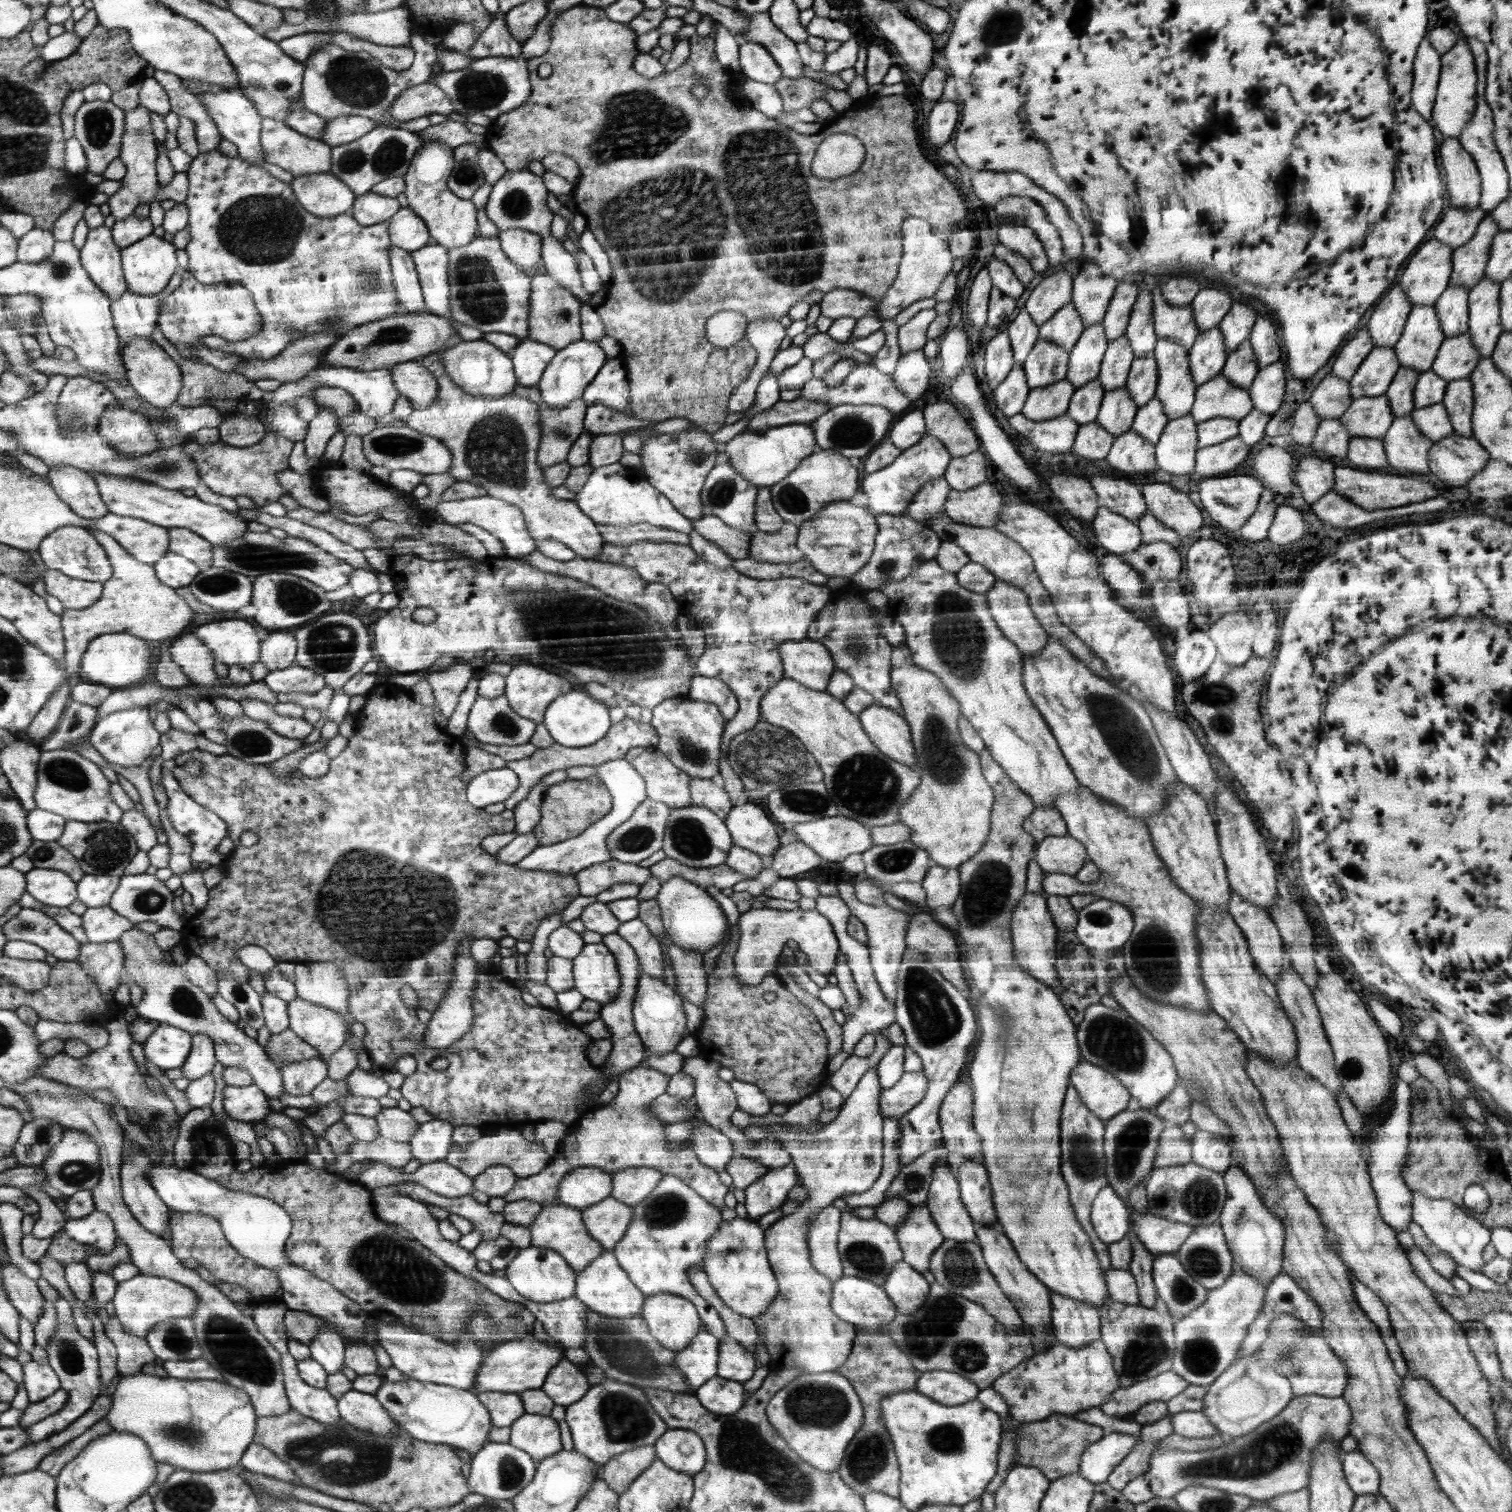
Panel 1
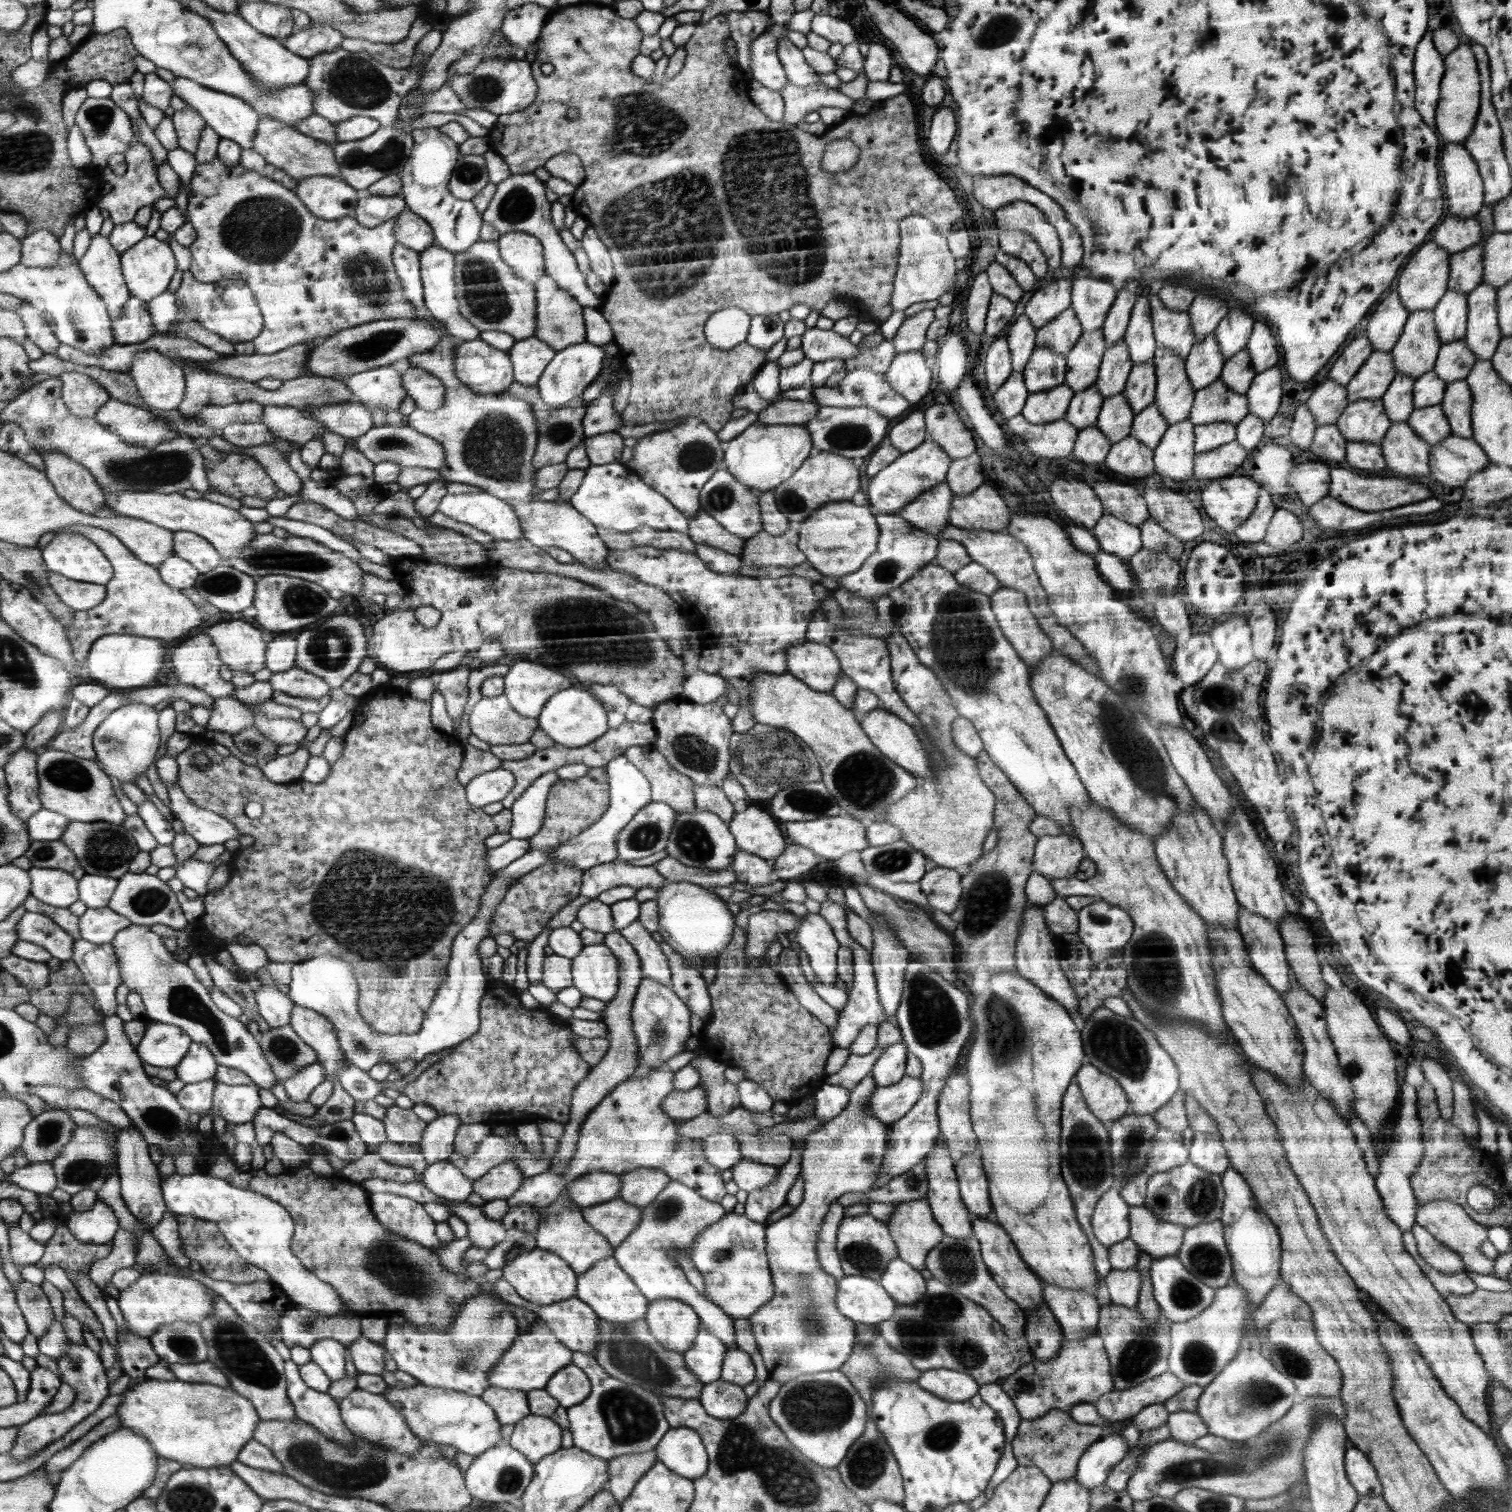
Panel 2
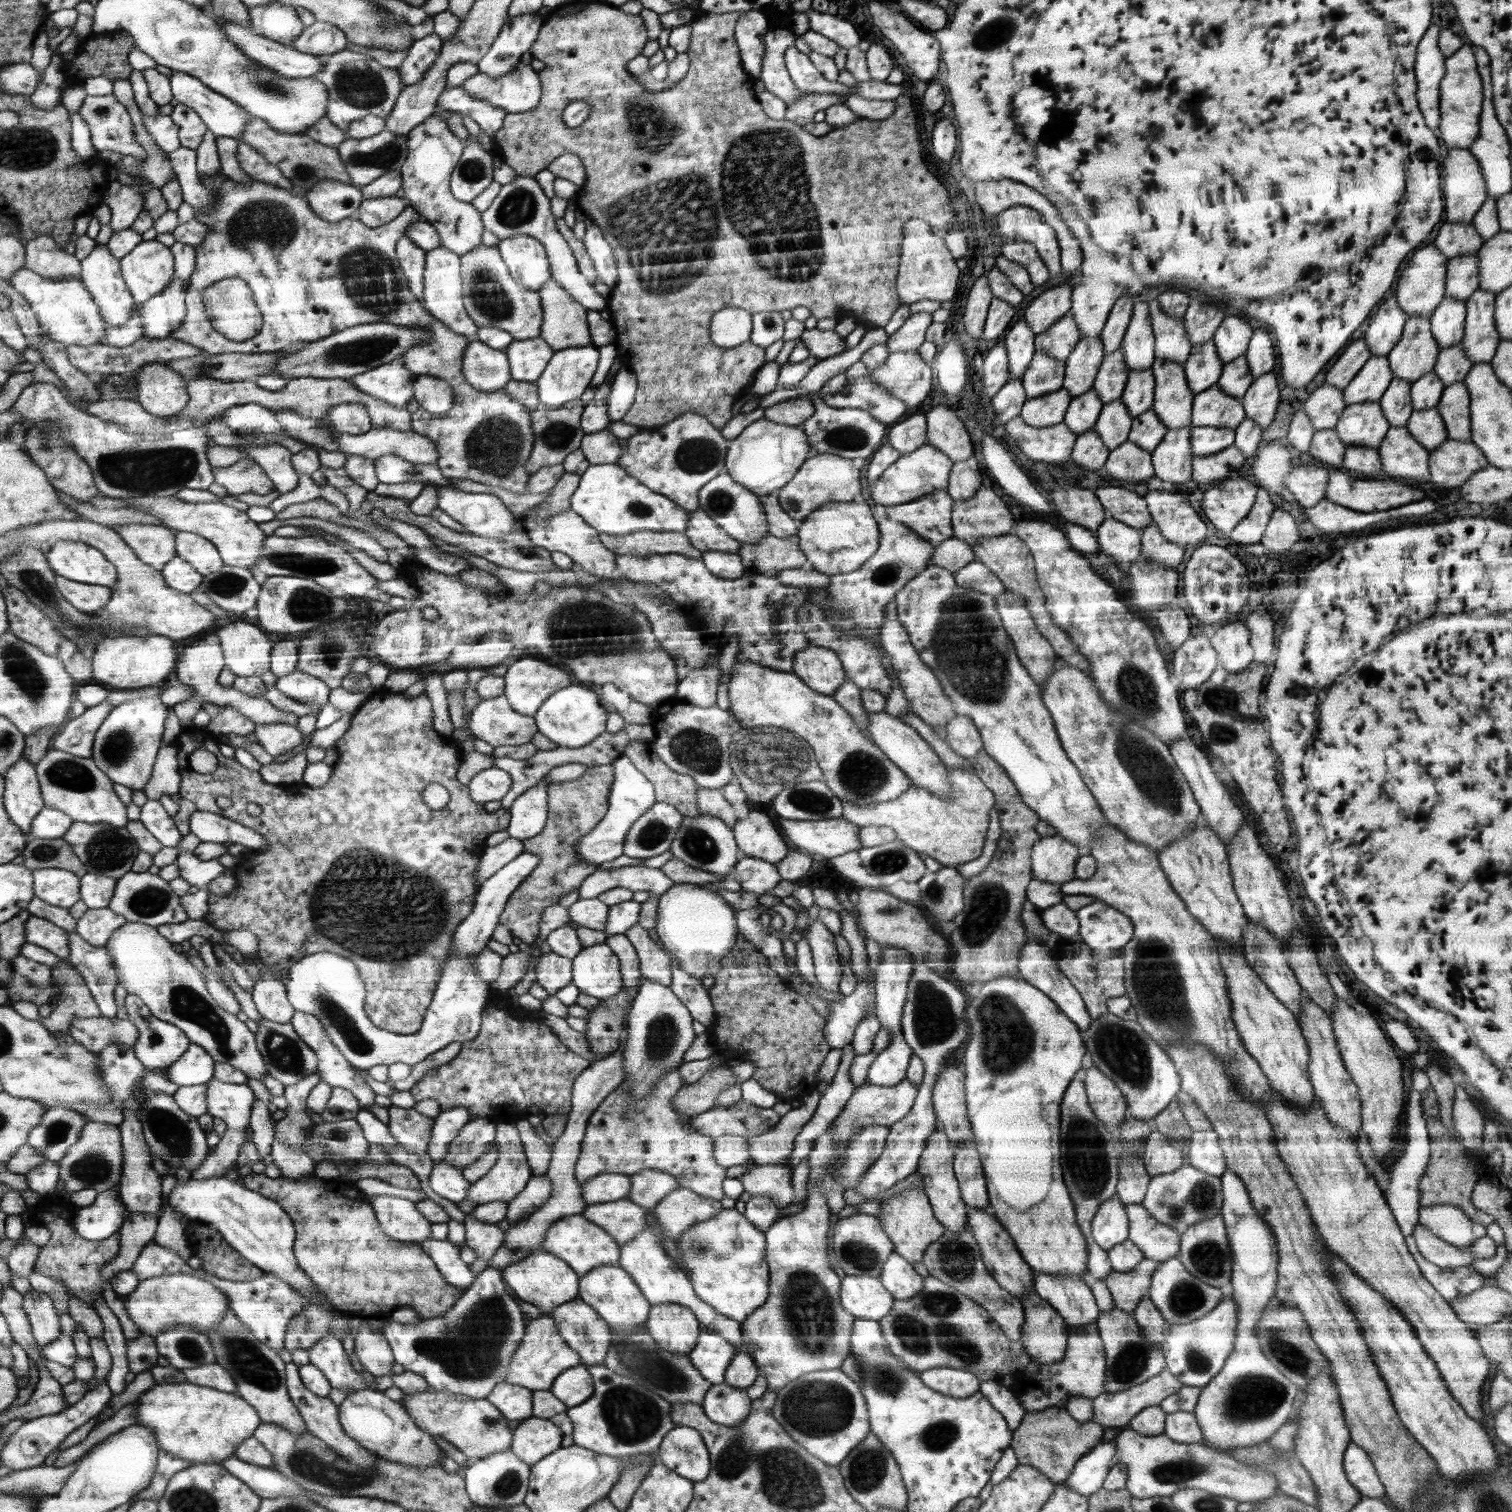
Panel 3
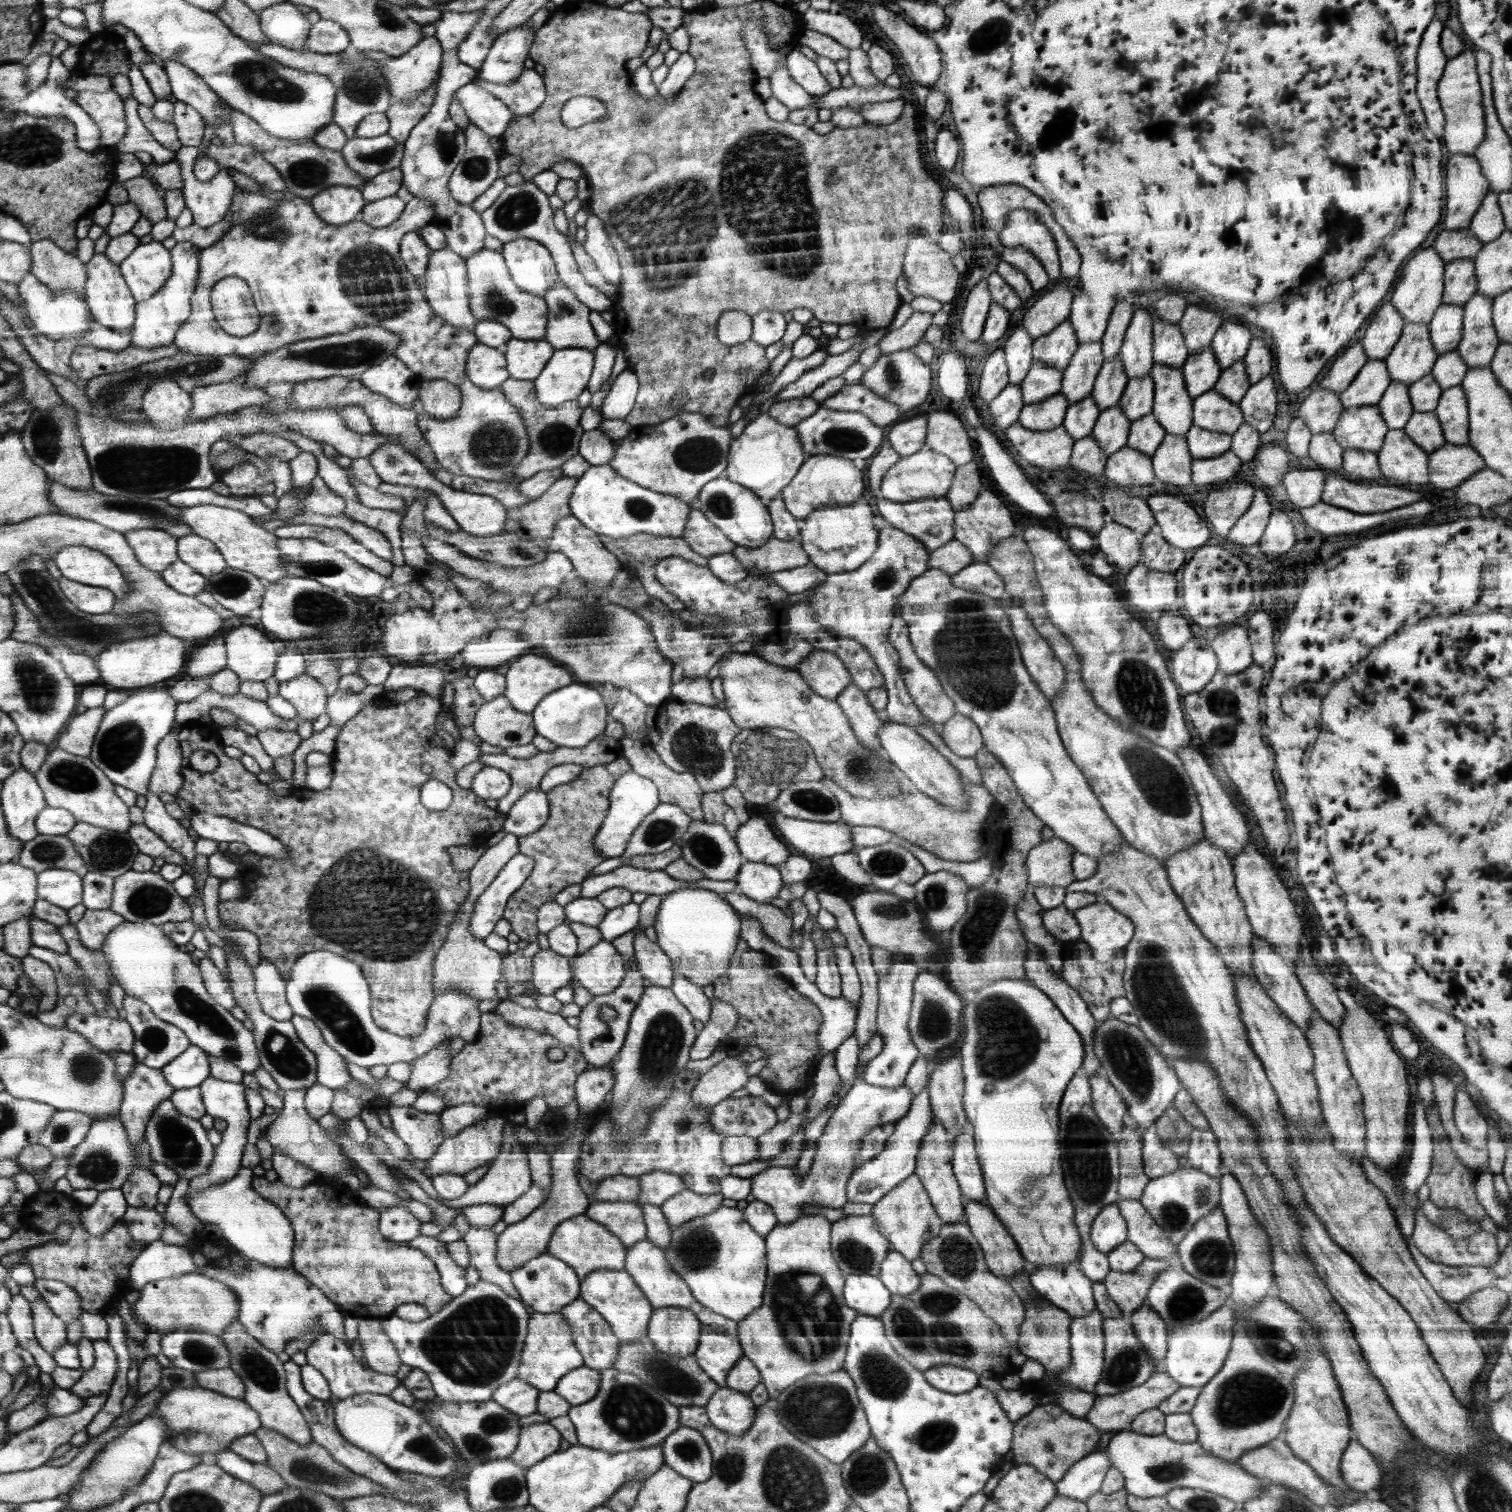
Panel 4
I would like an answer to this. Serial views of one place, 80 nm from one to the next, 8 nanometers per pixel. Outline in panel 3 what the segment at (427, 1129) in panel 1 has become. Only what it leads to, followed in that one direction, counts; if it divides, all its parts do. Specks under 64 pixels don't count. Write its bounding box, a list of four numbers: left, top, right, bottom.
[427,1107,472,1162]

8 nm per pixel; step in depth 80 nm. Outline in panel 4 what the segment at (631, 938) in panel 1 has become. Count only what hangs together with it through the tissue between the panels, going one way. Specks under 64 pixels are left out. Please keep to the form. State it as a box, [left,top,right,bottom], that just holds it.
[634,927,671,988]

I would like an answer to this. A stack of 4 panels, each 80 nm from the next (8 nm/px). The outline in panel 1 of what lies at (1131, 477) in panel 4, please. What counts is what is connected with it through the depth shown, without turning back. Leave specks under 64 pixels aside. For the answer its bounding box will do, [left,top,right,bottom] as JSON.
[1105,428,1157,475]

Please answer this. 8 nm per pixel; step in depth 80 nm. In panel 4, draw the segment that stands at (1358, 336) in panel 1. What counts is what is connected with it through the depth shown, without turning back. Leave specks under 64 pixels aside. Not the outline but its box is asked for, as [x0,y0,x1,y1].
[1320,341,1367,394]

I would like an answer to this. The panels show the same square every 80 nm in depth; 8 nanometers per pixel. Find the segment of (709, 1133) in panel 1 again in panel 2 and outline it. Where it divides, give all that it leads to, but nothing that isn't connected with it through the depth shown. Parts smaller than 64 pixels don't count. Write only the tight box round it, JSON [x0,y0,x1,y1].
[703,1131,744,1170]

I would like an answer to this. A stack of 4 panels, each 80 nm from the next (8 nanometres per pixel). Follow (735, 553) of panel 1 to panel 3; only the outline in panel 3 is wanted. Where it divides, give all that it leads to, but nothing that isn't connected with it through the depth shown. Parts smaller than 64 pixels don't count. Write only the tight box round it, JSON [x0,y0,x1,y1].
[685,509,742,553]

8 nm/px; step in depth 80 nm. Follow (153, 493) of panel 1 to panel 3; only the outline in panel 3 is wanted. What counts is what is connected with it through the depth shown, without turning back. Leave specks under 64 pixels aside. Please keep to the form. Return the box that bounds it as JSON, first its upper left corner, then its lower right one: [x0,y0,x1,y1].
[128,495,267,568]

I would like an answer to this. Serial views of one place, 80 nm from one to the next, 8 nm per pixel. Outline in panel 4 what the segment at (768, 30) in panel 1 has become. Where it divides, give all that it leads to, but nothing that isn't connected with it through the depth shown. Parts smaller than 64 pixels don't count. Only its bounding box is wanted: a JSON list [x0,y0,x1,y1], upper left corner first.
[785,48,833,96]

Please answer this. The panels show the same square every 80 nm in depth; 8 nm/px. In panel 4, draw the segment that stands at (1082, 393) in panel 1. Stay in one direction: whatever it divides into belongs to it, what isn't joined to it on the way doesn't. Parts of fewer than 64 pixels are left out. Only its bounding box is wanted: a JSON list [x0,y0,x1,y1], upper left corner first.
[1063,395,1101,441]

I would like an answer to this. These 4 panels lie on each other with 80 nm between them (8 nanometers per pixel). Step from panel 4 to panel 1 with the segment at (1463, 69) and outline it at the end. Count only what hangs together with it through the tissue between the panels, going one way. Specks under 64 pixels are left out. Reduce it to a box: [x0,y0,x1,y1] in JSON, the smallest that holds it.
[1431,38,1477,137]

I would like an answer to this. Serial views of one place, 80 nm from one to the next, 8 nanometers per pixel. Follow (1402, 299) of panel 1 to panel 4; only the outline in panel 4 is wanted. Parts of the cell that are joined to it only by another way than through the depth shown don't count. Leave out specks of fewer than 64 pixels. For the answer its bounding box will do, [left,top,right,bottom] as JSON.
[1360,301,1405,360]

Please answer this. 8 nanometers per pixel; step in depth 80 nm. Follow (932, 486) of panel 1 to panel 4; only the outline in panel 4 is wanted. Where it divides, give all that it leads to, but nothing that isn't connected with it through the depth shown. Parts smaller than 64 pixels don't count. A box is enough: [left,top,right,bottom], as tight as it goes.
[874,496,955,549]

